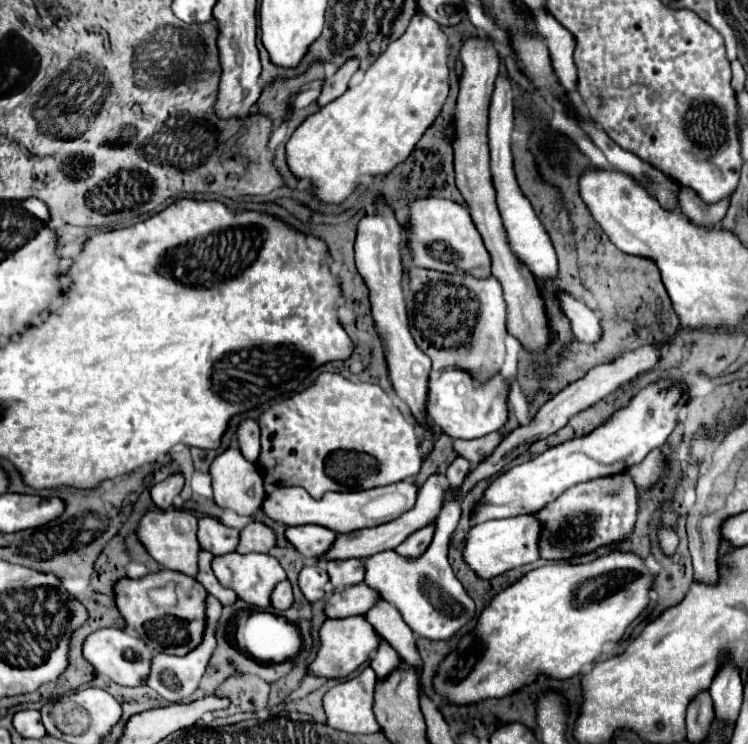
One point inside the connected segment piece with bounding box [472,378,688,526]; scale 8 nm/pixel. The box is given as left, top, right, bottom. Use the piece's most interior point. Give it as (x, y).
(651, 416)

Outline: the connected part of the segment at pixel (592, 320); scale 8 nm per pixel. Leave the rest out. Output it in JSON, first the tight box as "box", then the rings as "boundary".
{"box":[560,294,602,344],"boundary":[[[560,294],[560,302],[562,302],[562,310],[566,312],[566,316],[572,322],[572,330],[574,336],[584,342],[584,344],[596,344],[602,340],[602,326],[600,326],[600,318],[582,302],[578,302],[576,298],[570,298],[568,294]]]}

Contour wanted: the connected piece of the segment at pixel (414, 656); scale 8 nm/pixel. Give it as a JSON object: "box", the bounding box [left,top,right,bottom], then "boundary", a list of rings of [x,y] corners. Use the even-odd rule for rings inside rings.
{"box":[366,600,422,678],"boundary":[[[386,600],[378,602],[378,606],[374,606],[374,610],[366,612],[366,620],[378,628],[378,634],[382,634],[382,638],[398,652],[398,656],[416,670],[418,678],[422,676],[422,658],[416,646],[416,636],[410,630],[410,626],[406,626],[406,622],[402,620],[398,608],[394,608],[392,604],[388,604]]]}

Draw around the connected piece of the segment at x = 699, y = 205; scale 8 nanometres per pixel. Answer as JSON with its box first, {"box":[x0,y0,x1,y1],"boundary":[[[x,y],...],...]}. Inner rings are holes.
{"box":[682,188,728,226],"boundary":[[[682,188],[682,212],[696,224],[696,226],[718,226],[726,216],[728,202],[706,204],[702,202],[692,190]]]}

